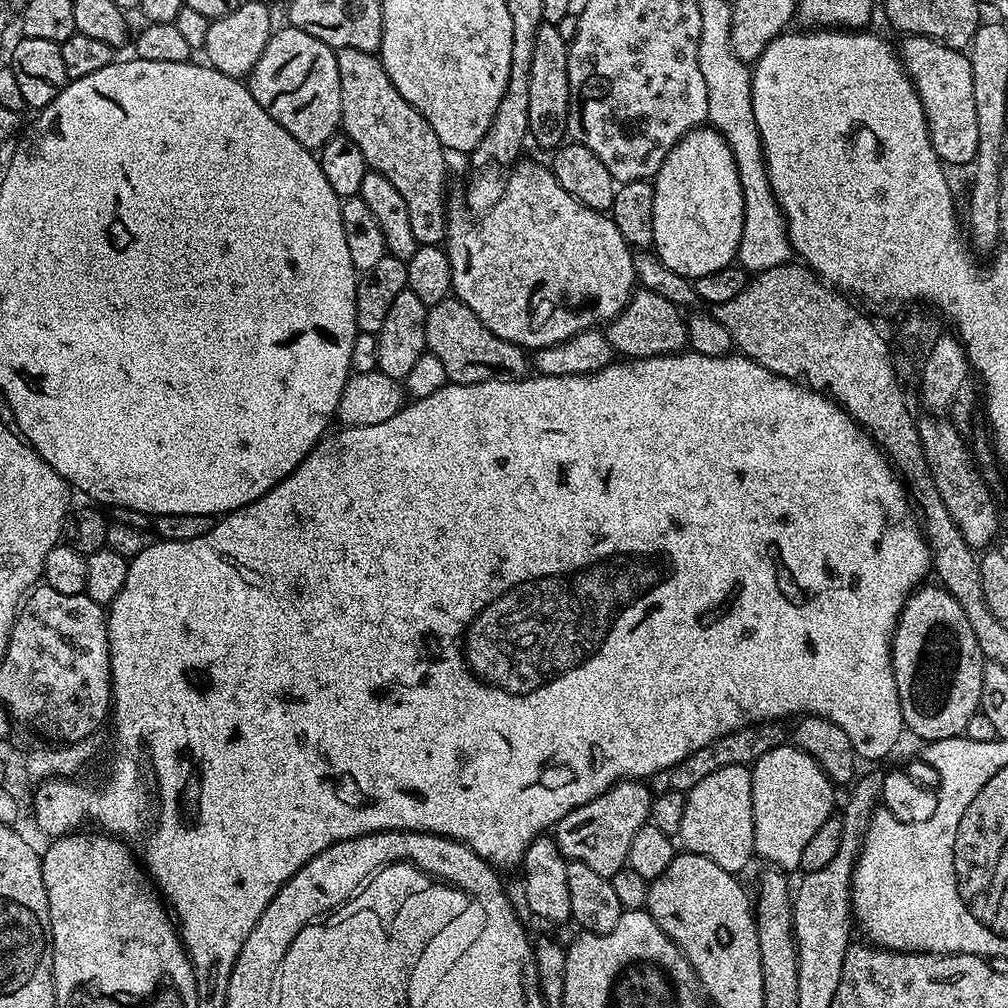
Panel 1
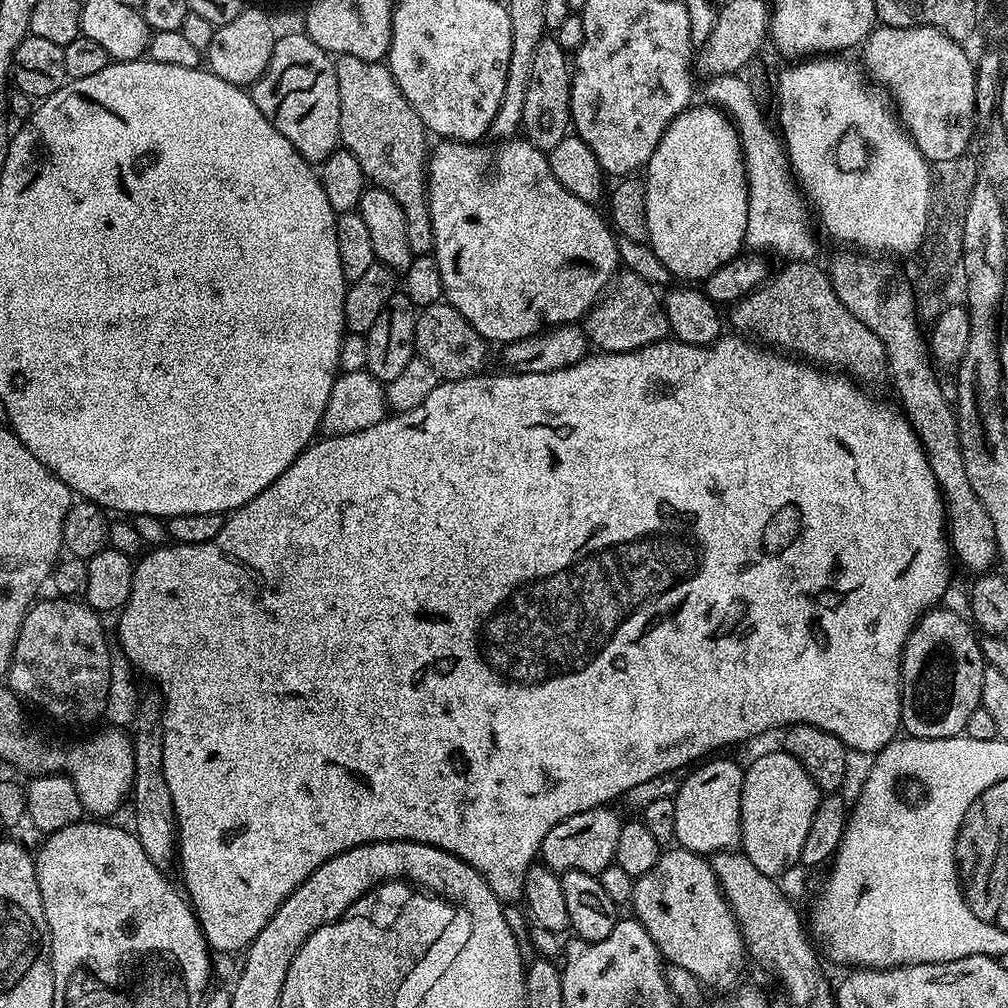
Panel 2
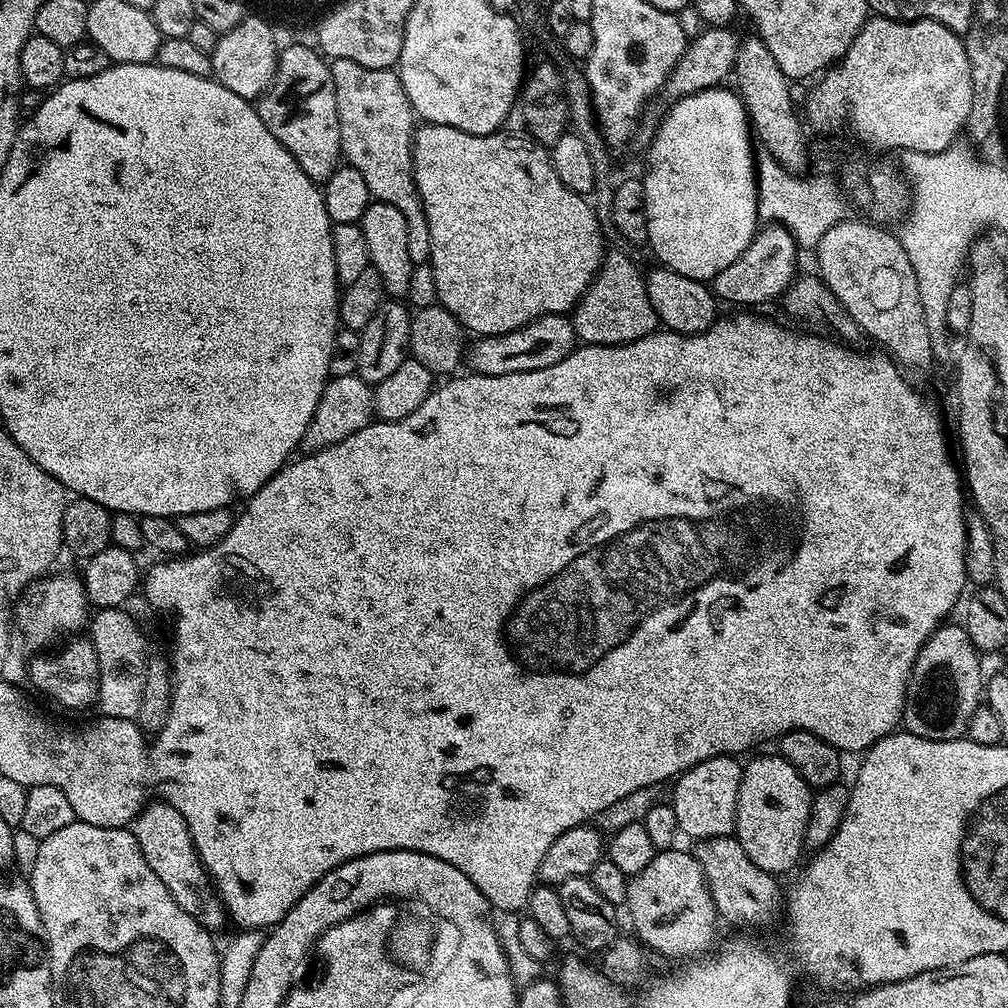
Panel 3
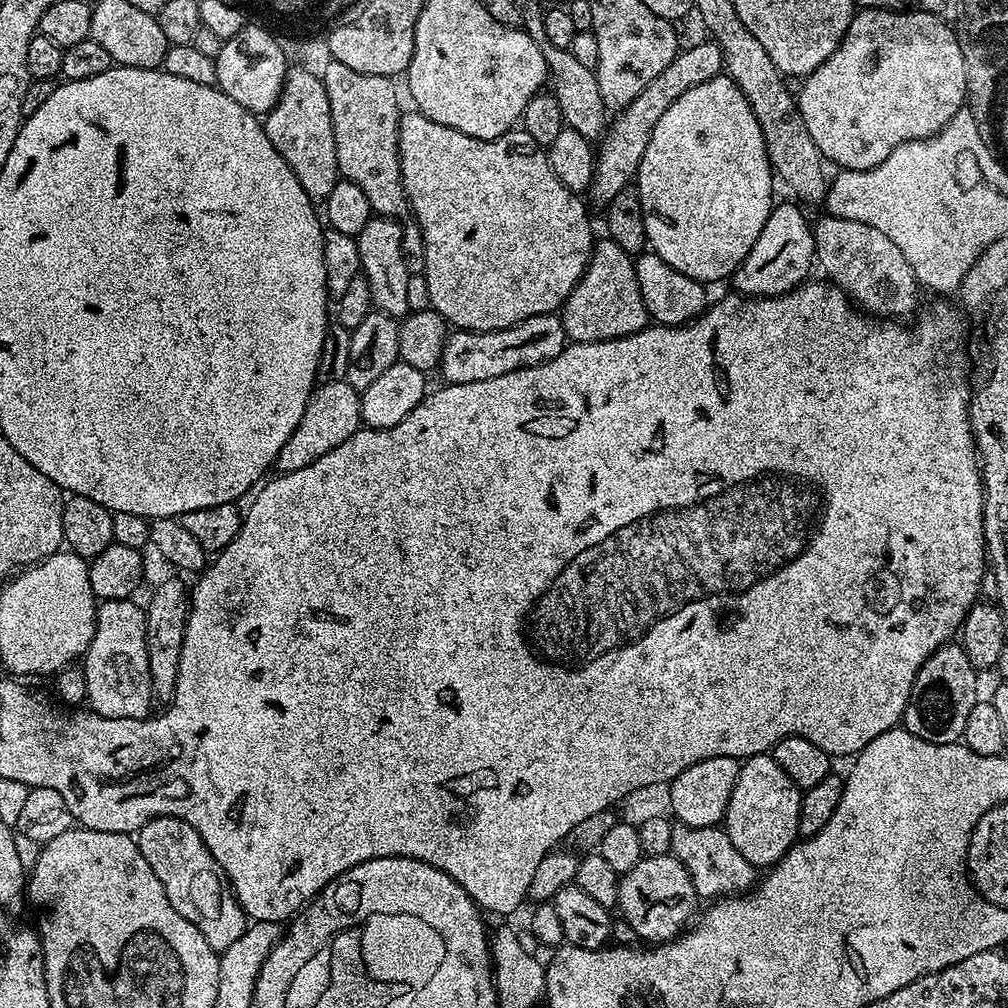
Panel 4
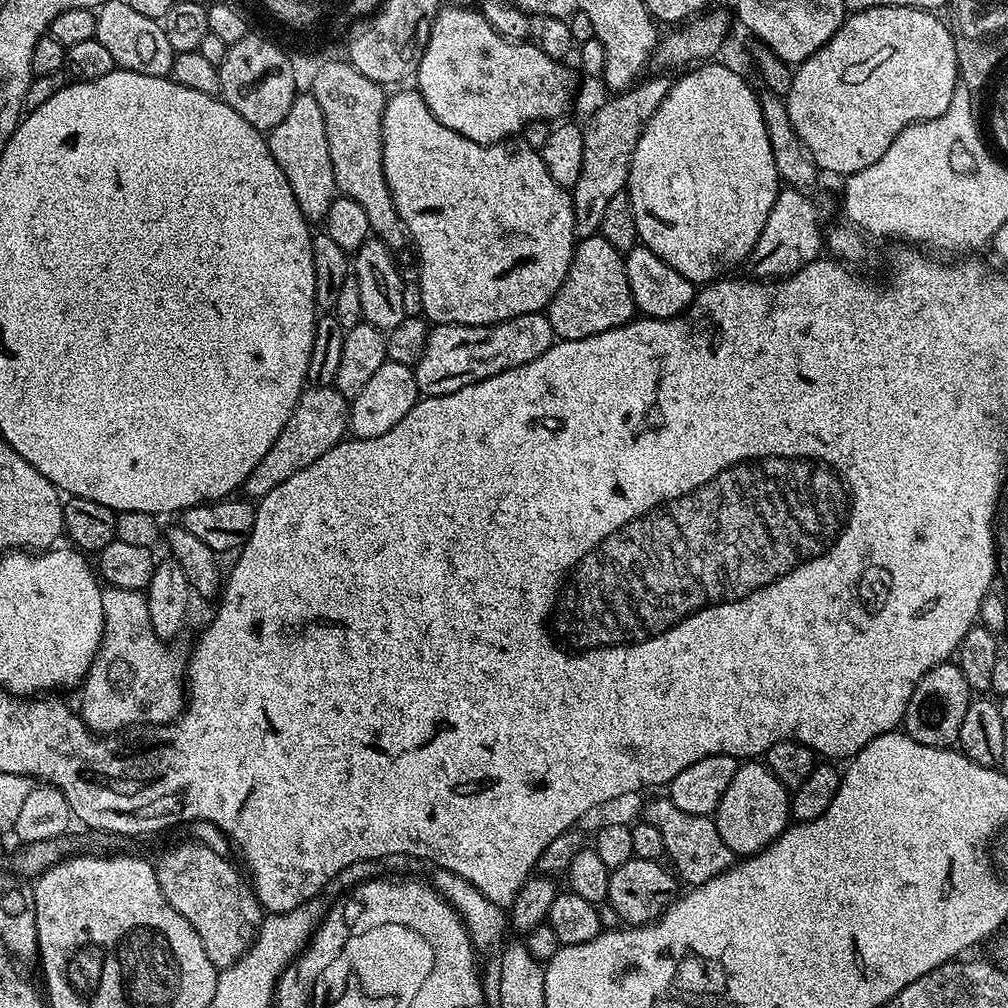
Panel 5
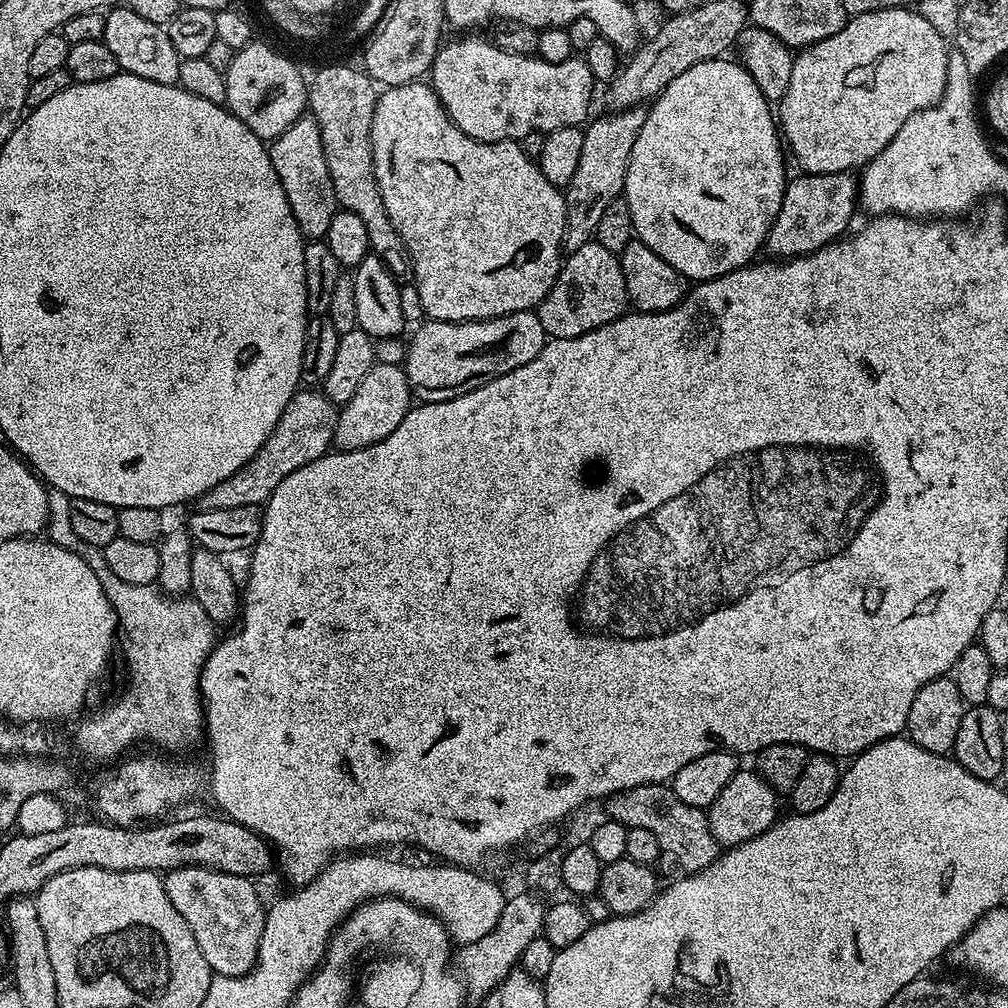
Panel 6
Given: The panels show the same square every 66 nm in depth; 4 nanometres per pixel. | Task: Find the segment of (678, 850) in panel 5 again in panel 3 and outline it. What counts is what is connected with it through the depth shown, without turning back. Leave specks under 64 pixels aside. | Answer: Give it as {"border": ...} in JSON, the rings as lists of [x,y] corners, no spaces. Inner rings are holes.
{"border":[[[735,835],[715,836],[714,838],[706,838],[699,841],[695,845],[694,855],[696,861],[702,866],[702,874],[708,883],[710,894],[714,898],[714,906],[721,921],[729,920],[732,924],[737,924],[737,929],[752,930],[748,928],[764,928],[767,924],[772,924],[776,920],[776,915],[782,912],[782,888],[780,892],[780,884],[775,875],[766,870],[762,870],[759,866],[754,866],[754,862],[750,862],[750,857],[746,855],[746,850],[742,850],[742,846],[736,841]]]}

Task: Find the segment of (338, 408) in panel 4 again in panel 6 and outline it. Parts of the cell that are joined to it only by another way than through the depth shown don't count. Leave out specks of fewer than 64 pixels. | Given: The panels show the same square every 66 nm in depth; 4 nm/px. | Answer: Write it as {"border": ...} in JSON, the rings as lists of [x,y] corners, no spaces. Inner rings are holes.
{"border":[[[297,390],[292,401],[282,410],[278,426],[262,442],[258,454],[242,466],[226,482],[218,482],[209,492],[200,497],[199,510],[231,510],[233,506],[263,506],[278,490],[282,478],[290,478],[294,470],[302,470],[310,462],[322,458],[325,452],[333,447],[332,435],[336,429],[337,405],[331,404],[321,391]],[[308,391],[308,392],[304,392]]]}

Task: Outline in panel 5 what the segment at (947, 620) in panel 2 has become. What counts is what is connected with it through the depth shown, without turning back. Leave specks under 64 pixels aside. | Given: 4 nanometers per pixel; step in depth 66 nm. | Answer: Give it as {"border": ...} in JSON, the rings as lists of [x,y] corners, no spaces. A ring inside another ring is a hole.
{"border":[[[945,662],[934,666],[920,679],[914,694],[910,694],[902,721],[903,731],[910,738],[922,742],[922,746],[953,747],[960,739],[962,718],[966,718],[969,703],[970,689],[959,664]]]}

